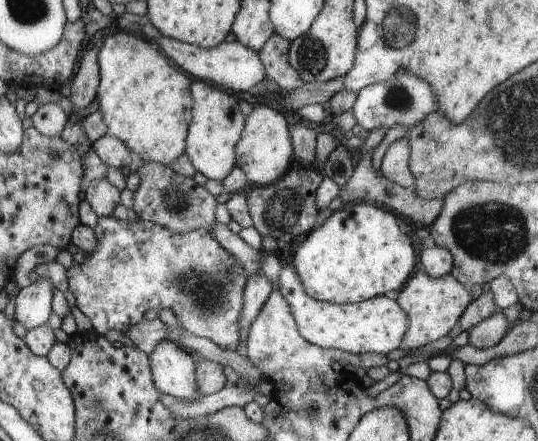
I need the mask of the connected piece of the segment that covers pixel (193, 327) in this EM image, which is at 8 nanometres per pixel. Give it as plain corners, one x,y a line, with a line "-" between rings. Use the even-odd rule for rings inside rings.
113,215
108,217
98,217
98,223
93,230
96,231
96,250
91,254
86,255
83,263
73,263
70,268
65,268
63,265
56,261
49,263
40,263
34,267
34,271
42,278
46,277
51,280
54,288
65,292
67,289
73,292
75,296
75,306
77,310
80,310
89,320
91,320
92,328
97,333
103,335
108,330
119,330
119,332
126,332
126,330
133,324
141,322
143,314
147,310
154,308
158,312
163,310
163,308
169,308
178,318
177,322
182,329
182,332
187,331
188,333
194,334
196,337
203,337
204,339
209,339
213,341
219,348
222,349
239,349
238,347
242,344
240,341
240,317
242,316
244,308
244,292
246,288
246,270
239,264
239,260
233,253
230,253
226,248
223,248
219,244
218,240
211,232
204,228
191,229
189,232
176,233
171,229
165,228
158,224
153,224
149,221
144,221
143,219
137,219
133,221
126,221
122,219
117,219

